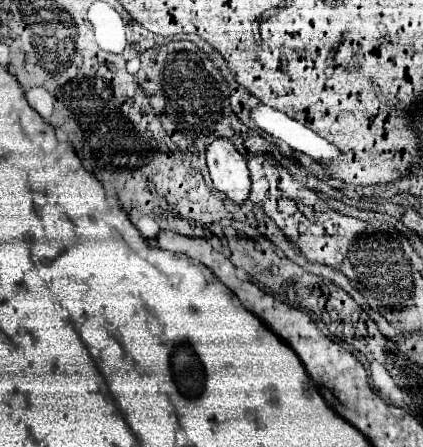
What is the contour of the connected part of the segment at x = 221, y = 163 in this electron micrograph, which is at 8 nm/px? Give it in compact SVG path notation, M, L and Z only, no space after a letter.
M217 137L213 143L209 143L205 155L213 187L225 193L229 199L243 203L251 189L245 157L227 137Z

